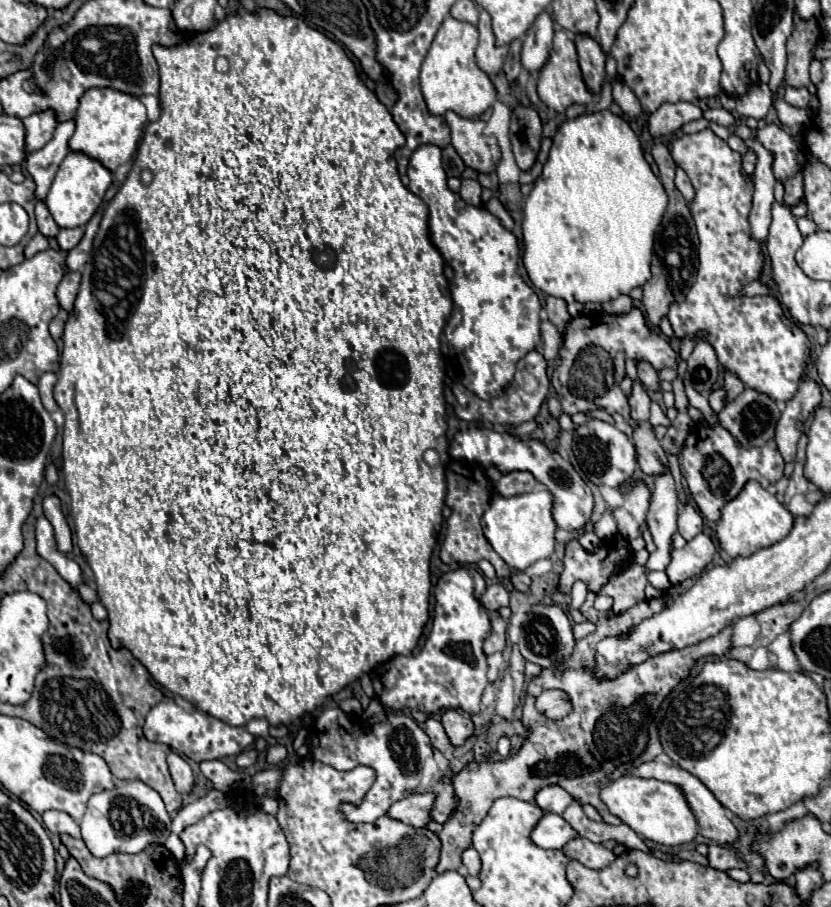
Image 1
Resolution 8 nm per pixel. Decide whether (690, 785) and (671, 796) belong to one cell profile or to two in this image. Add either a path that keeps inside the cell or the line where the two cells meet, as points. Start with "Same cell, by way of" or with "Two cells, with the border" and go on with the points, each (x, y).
Two cells, with the border (650, 779), (661, 780), (662, 782), (669, 782), (678, 786), (684, 793), (684, 798), (686, 798), (686, 802), (690, 805), (694, 815)

